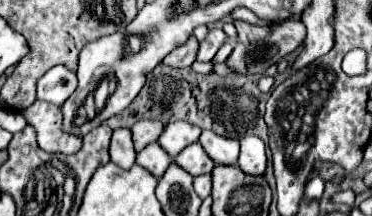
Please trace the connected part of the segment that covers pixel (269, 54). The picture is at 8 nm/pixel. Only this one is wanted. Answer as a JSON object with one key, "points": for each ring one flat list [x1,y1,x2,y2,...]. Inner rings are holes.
{"points":[[237,20,235,28,237,28,239,42,237,42,235,50,231,52,231,56,227,58,227,66,233,68,237,74,257,74,257,72,261,74,269,64,281,62,287,54,291,54,305,40,305,30,303,30,301,20,275,22,275,28,271,28,271,26,255,26,255,24]]}

